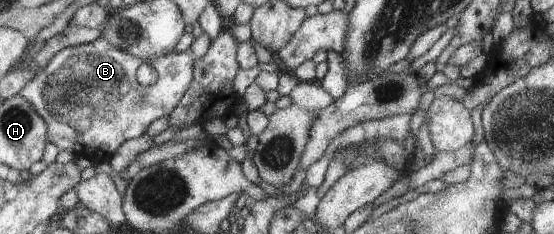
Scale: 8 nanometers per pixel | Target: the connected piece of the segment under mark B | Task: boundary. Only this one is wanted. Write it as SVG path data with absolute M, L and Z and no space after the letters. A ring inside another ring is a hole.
M95 39L87 44L65 47L53 55L47 66L38 72L18 95L27 99L42 115L48 128L48 143L54 144L60 151L68 150L77 157L86 156L97 164L112 157L119 145L125 144L126 140L143 135L157 118L170 116L194 80L194 60L195 56L190 51L169 53L153 59L148 63L157 70L158 77L151 86L144 86L137 81L135 74L146 60L135 58L134 55L111 46L105 39Z

